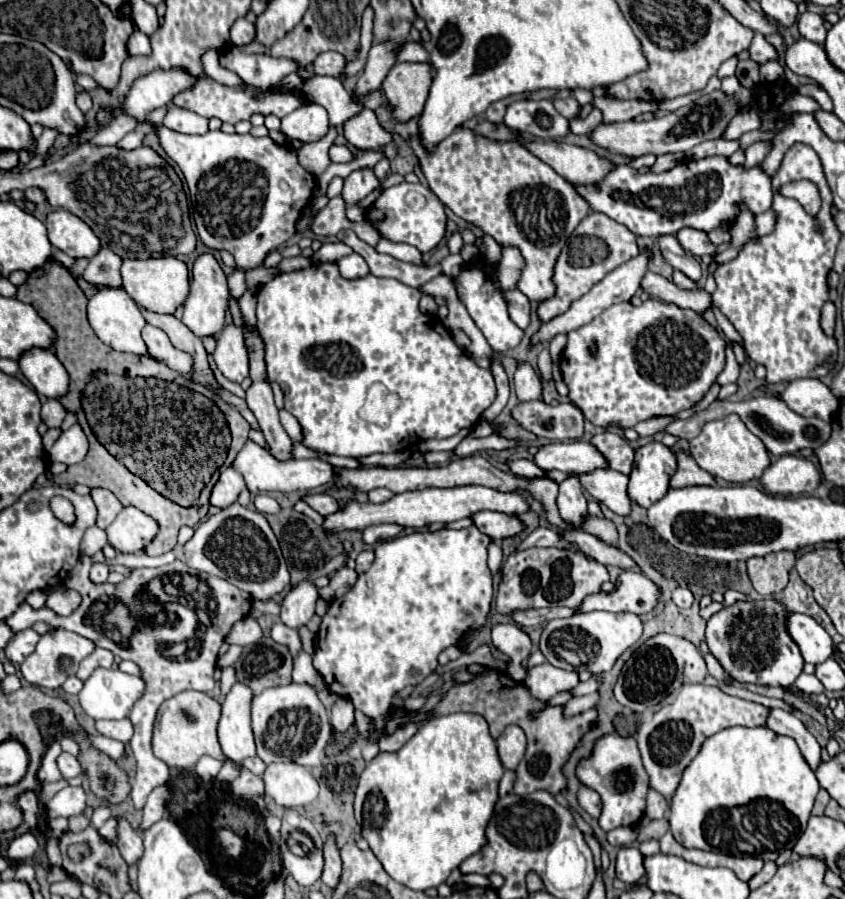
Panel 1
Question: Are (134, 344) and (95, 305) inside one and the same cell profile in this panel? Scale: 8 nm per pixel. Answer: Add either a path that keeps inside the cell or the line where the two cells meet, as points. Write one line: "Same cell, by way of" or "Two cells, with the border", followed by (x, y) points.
Same cell, by way of (121, 318)

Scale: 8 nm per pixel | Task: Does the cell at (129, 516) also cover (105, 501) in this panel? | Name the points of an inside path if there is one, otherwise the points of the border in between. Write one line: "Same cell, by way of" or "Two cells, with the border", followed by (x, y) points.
Two cells, with the border (105, 530), (114, 522), (114, 519), (116, 519), (116, 517), (120, 514), (120, 511), (122, 511), (124, 505)

